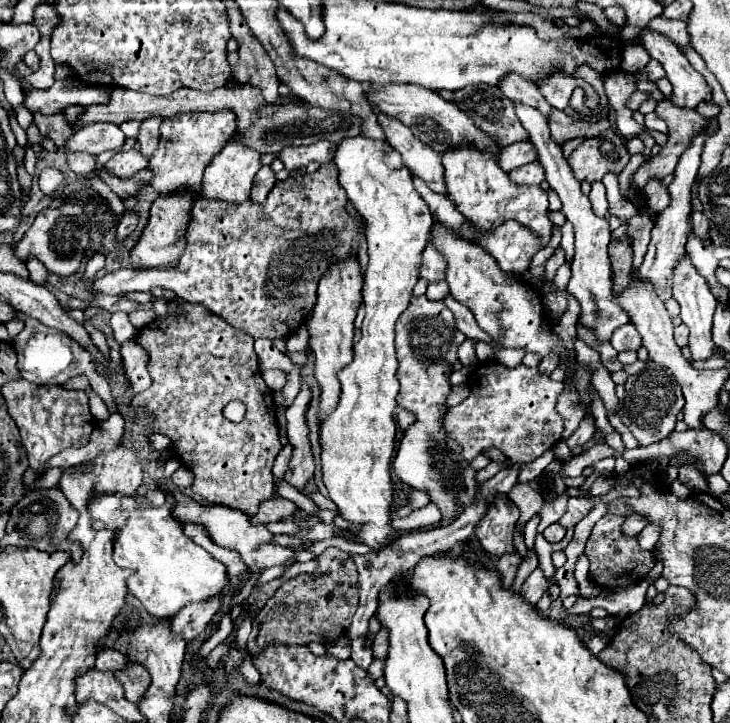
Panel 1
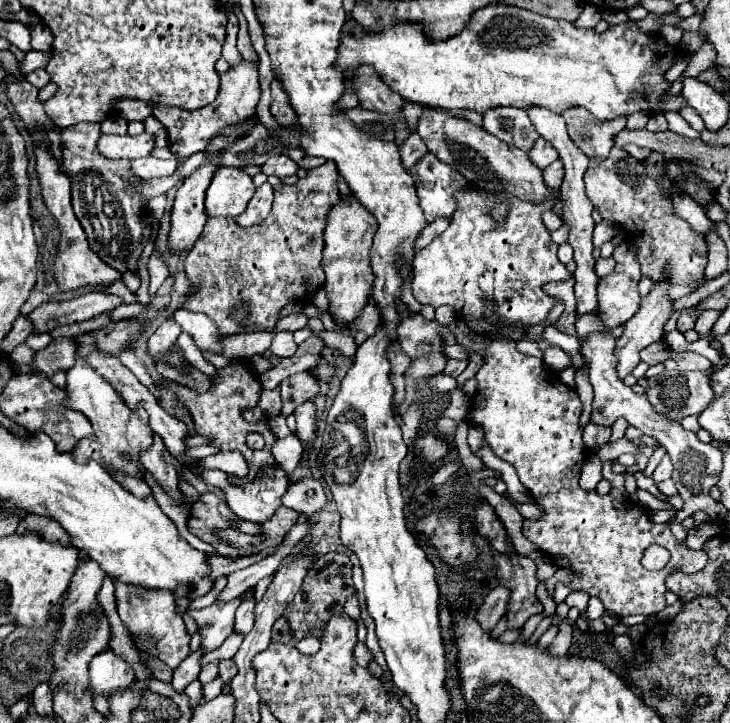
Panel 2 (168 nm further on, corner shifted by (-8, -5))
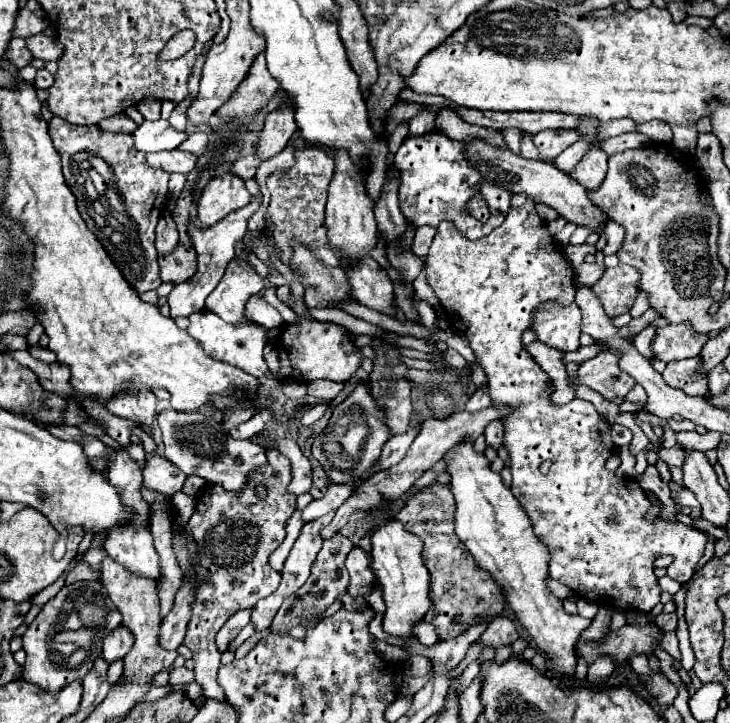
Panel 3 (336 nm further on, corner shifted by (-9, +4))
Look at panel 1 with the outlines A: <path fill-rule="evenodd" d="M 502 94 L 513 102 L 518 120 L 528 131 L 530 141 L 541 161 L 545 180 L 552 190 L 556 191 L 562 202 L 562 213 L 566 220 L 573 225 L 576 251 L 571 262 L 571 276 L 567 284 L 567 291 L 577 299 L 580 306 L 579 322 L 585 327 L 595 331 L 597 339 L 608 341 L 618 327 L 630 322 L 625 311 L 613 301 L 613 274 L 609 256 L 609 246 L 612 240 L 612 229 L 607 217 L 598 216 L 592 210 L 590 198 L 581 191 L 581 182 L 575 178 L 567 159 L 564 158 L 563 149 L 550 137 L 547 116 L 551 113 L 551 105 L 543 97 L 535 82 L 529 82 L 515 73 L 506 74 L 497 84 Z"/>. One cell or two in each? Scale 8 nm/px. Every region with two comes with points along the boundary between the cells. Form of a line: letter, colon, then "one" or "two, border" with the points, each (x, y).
A: two, border (513, 102), (518, 101), (533, 106), (546, 116)

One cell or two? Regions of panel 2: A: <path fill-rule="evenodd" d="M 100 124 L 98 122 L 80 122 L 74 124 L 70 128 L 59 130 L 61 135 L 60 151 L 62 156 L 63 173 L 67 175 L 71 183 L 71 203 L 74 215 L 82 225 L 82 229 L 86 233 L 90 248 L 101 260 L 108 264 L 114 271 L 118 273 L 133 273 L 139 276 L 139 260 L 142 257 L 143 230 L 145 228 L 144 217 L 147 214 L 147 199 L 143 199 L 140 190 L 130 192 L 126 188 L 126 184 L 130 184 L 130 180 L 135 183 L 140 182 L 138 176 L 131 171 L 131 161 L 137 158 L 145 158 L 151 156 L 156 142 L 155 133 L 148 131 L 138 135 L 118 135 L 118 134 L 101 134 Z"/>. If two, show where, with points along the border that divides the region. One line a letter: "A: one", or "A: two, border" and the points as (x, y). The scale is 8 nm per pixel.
A: two, border (101, 134), (98, 137), (96, 147), (105, 157), (109, 159), (127, 158), (130, 161)

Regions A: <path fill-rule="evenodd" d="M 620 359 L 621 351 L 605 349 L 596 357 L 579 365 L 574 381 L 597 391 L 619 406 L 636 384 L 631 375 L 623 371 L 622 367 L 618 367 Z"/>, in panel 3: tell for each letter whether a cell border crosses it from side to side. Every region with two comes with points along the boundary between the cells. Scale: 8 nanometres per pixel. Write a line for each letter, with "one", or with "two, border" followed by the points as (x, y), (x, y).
A: one

